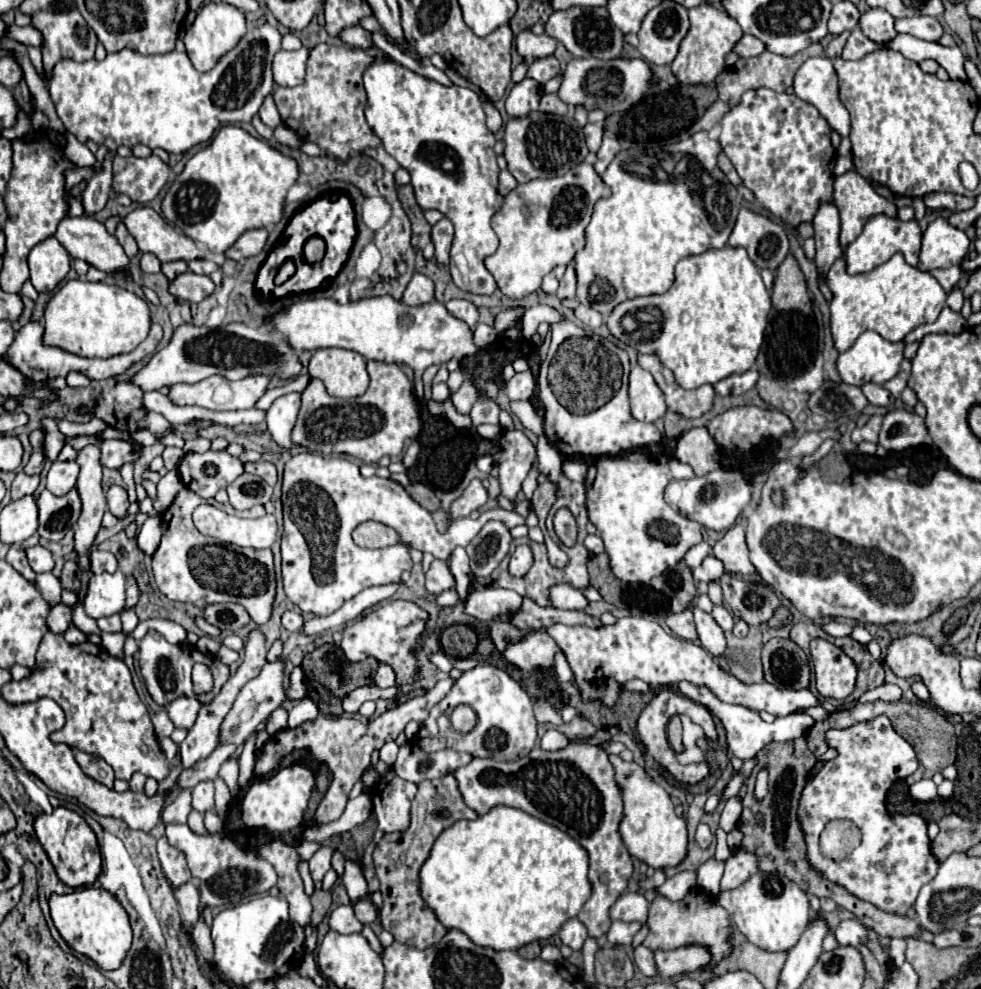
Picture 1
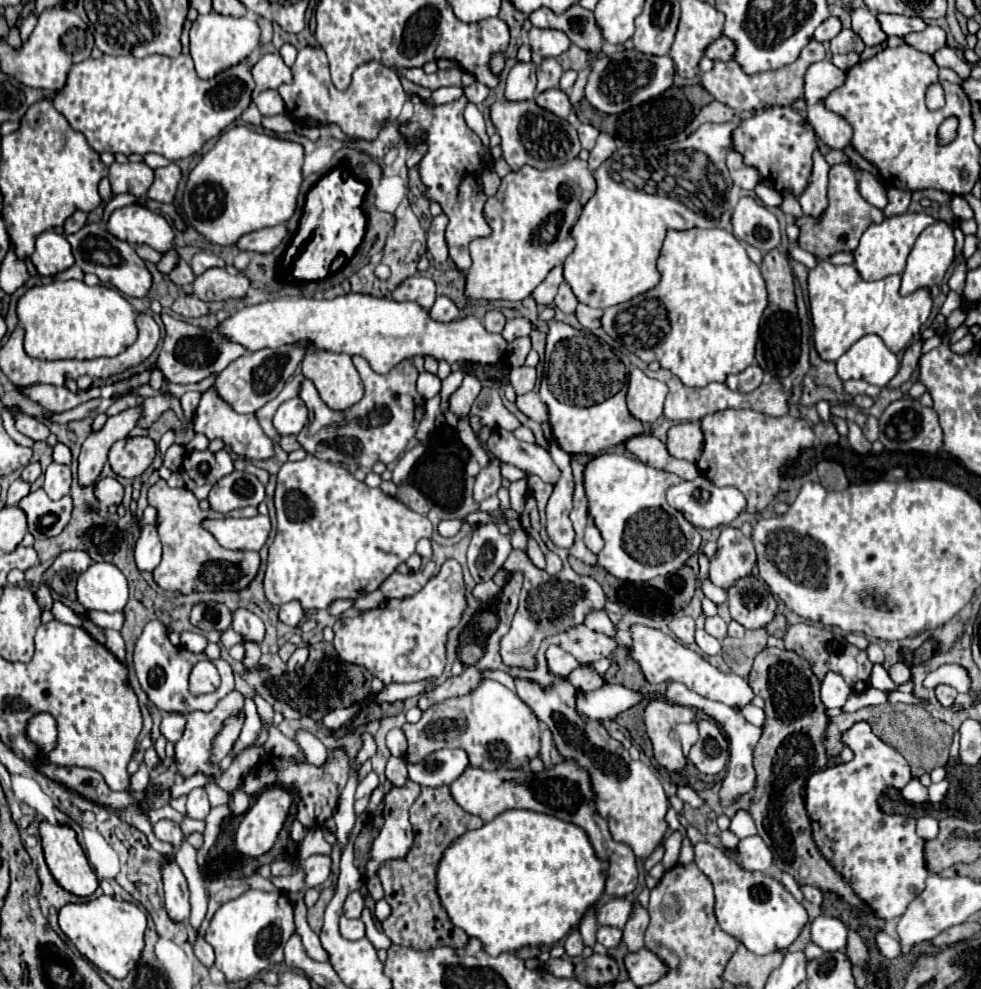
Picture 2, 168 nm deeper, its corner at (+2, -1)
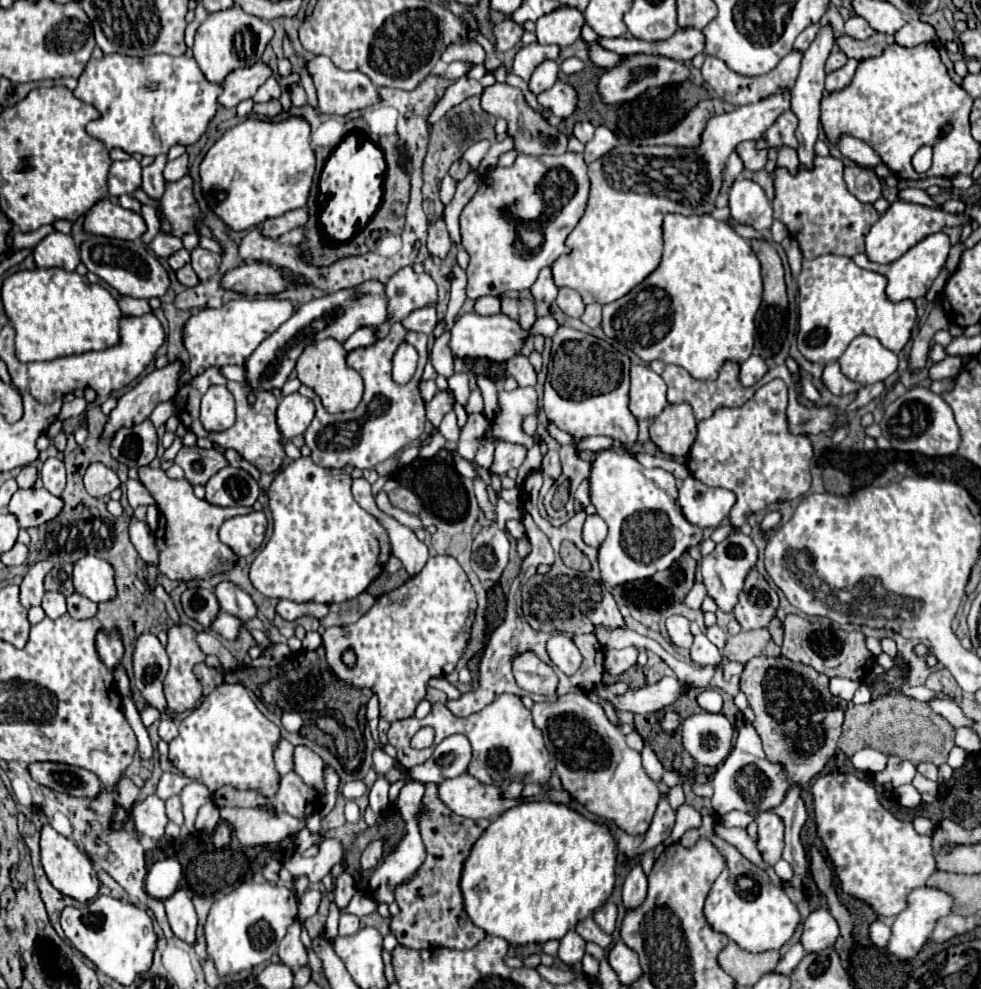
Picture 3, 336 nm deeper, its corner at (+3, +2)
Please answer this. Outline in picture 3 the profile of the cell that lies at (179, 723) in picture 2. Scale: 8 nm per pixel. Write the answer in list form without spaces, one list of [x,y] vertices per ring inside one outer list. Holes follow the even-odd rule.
[[[163,718],[161,724],[159,724],[159,736],[165,740],[165,742],[171,742],[175,736],[179,734],[175,722],[171,718]]]

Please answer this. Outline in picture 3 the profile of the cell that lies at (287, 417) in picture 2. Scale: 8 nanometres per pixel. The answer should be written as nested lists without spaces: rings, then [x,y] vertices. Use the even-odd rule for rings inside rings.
[[[299,392],[289,394],[279,400],[277,408],[277,426],[285,438],[303,434],[315,416],[313,402]]]

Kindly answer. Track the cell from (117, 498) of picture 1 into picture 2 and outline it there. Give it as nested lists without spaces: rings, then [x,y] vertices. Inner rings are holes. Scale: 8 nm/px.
[[[106,477],[106,479],[98,479],[96,485],[94,485],[94,497],[104,503],[104,505],[120,505],[122,503],[122,495],[124,495],[124,487],[112,479],[112,477]]]

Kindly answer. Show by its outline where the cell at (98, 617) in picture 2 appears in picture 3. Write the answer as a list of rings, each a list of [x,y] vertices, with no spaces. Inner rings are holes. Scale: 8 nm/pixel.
[[[71,594],[67,598],[67,612],[73,616],[73,618],[79,618],[79,620],[85,620],[85,618],[95,618],[97,616],[97,604],[95,602],[89,602],[85,596],[81,594]]]

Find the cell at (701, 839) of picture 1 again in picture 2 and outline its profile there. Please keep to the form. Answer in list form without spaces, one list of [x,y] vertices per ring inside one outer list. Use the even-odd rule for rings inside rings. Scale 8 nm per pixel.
[[[710,843],[694,845],[694,863],[710,877],[714,885],[714,915],[722,931],[738,939],[756,955],[786,951],[796,941],[808,921],[808,913],[778,879],[742,869],[742,865],[738,865],[722,849],[712,847]]]

